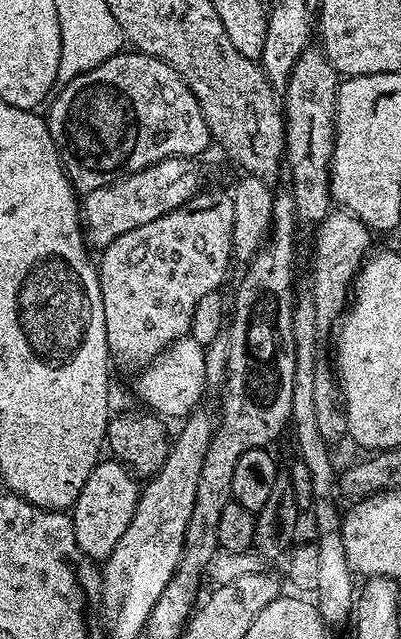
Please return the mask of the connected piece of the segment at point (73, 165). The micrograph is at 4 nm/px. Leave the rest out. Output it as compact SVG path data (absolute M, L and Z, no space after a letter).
M140 51L116 53L111 59L99 63L99 67L71 79L62 89L65 90L52 98L47 124L61 154L61 162L65 164L65 174L72 181L73 188L82 194L118 181L128 173L143 171L143 167L168 157L196 158L197 153L203 152L211 142L201 104L181 73L168 61L154 60L151 63L151 58Z

